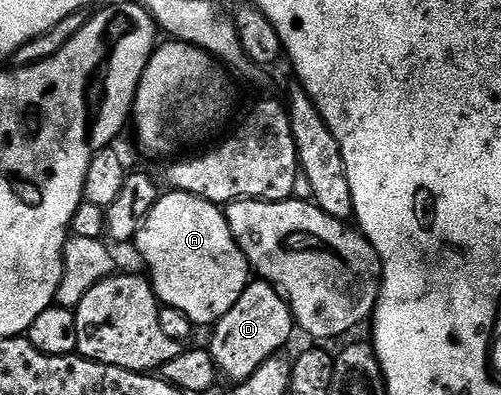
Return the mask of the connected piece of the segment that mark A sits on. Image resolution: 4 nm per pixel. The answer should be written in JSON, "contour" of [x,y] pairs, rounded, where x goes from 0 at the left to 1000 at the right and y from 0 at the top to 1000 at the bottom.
{"contour":[[[329,486],[319,494],[301,527],[293,557],[277,577],[269,605],[269,625],[289,661],[295,701],[305,719],[305,737],[327,772],[357,780],[365,800],[385,813],[387,828],[423,828],[461,780],[469,780],[469,759],[485,749],[485,739],[501,711],[501,676],[477,618],[465,605],[461,577],[449,554],[447,529],[431,511],[417,511],[387,491]]]}

